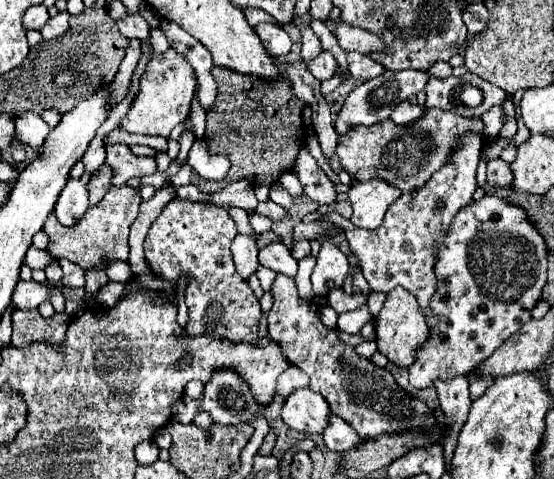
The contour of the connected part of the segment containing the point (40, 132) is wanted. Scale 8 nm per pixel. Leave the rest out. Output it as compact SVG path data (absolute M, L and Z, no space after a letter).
M26 112L16 118L16 136L28 146L40 146L48 138L50 130L52 128L36 112Z

